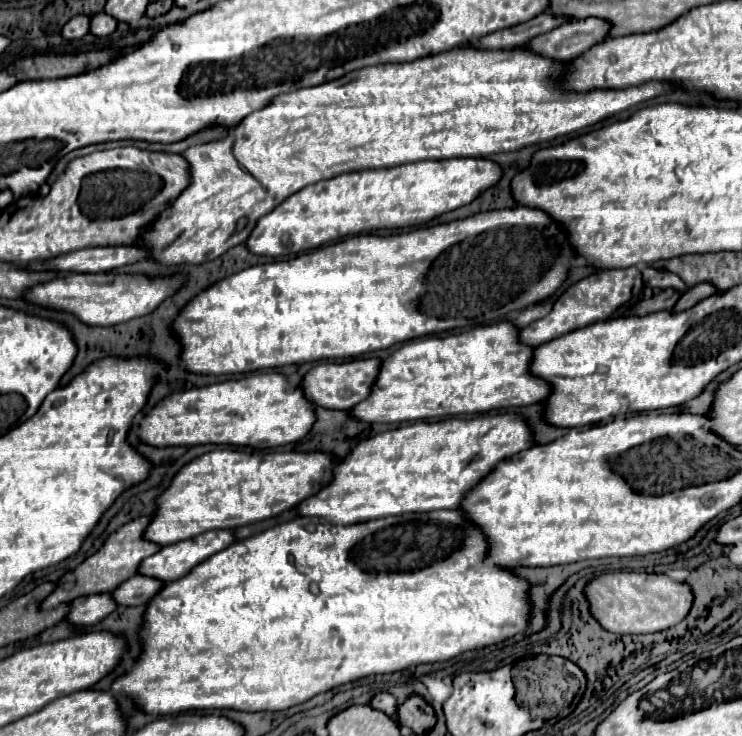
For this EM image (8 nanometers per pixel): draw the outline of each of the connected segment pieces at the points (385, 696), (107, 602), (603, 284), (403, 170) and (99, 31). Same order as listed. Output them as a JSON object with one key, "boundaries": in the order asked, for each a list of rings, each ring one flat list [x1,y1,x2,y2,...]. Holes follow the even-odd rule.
{"boundaries":[[[378,692,372,700,370,700,370,706,388,714,388,716,394,716,396,714,396,700,392,694,388,692]],[[92,594,72,600,70,610,66,614,66,622,74,626,92,626,106,618,116,608,116,602,110,594]],[[636,266,596,272,596,274,588,276,588,278,584,278,584,280,580,280,578,284,572,284,560,296,560,300,556,300,552,312,546,318,536,320,526,328,520,328,520,340,524,340,524,344,540,346,540,344,550,342,550,340,554,340,554,338,558,338,562,334,572,332,572,330,584,328,584,326,594,324,598,320,606,320,614,312,618,312,620,306,626,306,626,304,634,302,634,298,641,294,643,288,642,275],[632,284,634,284,634,292,632,292]],[[436,160,436,162,416,162,416,164,402,164,396,168,380,168,380,170,358,170,340,174,326,182,316,182,300,192,292,194,284,200,276,210,262,216,246,240,246,248,256,256,290,256,310,248,318,248,322,244,356,236,370,230,394,230,406,226,418,226,430,222,432,218,456,210,464,204,470,204,482,190,496,184,502,176,502,170,492,160]],[[96,14,96,16,92,16,90,32,94,36,108,36,114,30,116,30,116,20,112,20,112,16,108,16,108,14]]]}

